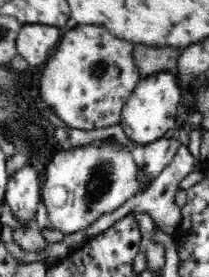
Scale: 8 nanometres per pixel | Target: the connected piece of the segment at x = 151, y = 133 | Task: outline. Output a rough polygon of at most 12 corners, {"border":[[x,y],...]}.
{"border":[[174,73],[140,79],[118,122],[132,146],[180,131]]}

